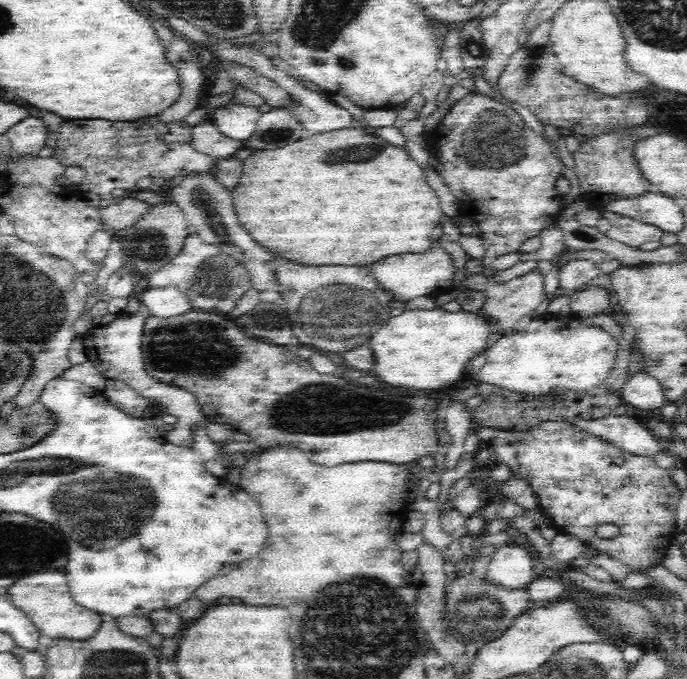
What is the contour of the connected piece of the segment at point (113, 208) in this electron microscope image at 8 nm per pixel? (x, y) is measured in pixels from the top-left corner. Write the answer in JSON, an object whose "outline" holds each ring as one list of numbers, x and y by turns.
{"outline":[[128,197,115,200,109,206,98,208,102,221,101,227,112,232,126,229,140,220,151,206,152,204,147,202]]}

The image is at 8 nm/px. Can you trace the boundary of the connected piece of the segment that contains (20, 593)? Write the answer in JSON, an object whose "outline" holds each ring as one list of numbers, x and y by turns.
{"outline":[[36,572,24,576,8,588,8,596,16,608,28,615,42,636,49,636,54,640,83,641,96,634,101,625,101,615,76,606,68,590,66,576,62,572]]}

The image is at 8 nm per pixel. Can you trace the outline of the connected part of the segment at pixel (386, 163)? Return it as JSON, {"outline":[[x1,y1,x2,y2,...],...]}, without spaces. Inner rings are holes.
{"outline":[[357,125,309,135,296,142,291,142,280,150,258,150,258,152,254,152,244,162,244,176,240,180,240,186,232,192,231,196,234,200,234,210,236,210,240,226,244,230,248,230,250,236,260,246,266,246,268,250,272,250,272,252,276,252,276,254,292,260,292,262,304,264,304,266,324,266,324,264,364,266,364,264,374,264,374,262,378,262,386,256,392,256,392,254,404,254,404,252,420,254,430,248,432,231,445,220,441,213,437,194,428,186,425,170,410,157,410,153,404,148,382,140,375,134,364,133,364,128]]}

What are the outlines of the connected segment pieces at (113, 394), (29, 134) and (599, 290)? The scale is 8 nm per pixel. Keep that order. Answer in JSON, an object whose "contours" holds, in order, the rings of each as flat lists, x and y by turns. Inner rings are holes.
{"contours":[[[106,379,103,393,109,404,132,418,143,419,144,411,151,405,149,399,140,396,133,388,119,380]],[[30,115,9,128,5,135,12,143,14,153,38,156,38,152,46,146,47,128,42,120]],[[602,286,584,287,570,297,571,314,580,319,608,312,614,304,614,298]]]}

